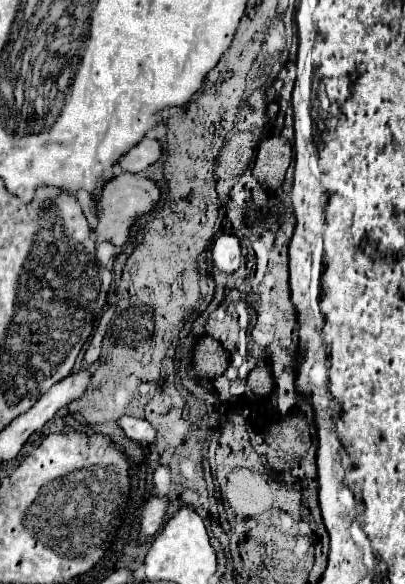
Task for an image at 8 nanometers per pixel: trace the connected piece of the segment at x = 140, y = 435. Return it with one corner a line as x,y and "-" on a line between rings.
123,416
119,420
121,428
125,430
125,434
141,444
153,444
157,438
157,430
151,426
151,422
147,422
145,418
131,418
131,416

